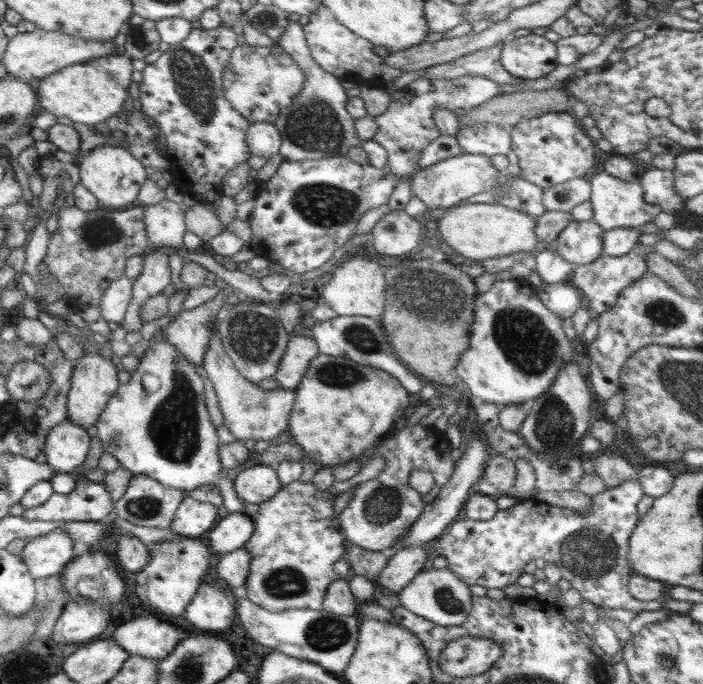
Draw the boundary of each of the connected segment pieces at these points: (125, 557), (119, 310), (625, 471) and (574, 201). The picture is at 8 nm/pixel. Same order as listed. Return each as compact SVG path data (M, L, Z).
M131 533L122 534L116 542L114 555L124 570L136 574L150 562L150 551L147 546Z
M122 276L110 281L100 299L100 316L107 322L122 324L128 303L132 301L133 280Z
M603 451L591 461L594 463L594 473L604 480L607 488L614 488L622 481L639 478L636 470L622 456Z
M573 178L543 190L547 211L571 212L578 204L591 201L591 184L583 178Z

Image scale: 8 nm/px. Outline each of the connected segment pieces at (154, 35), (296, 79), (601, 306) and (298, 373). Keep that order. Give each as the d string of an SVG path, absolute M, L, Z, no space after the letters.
M135 13L123 23L124 56L130 59L142 60L155 50L159 49L161 36L155 27L155 20L142 18Z
M248 44L237 46L232 52L228 67L222 74L224 97L232 107L252 122L270 122L275 124L280 109L288 107L302 91L304 72L297 67L294 60L280 47L252 47Z
M638 242L628 254L622 256L602 254L590 264L575 265L569 283L586 296L586 300L589 302L587 308L590 308L595 315L600 314L616 302L624 288L634 284L635 280L646 274L649 270L646 265L646 254L650 254L650 252L655 252L653 244L645 246Z
M291 335L288 348L282 355L279 371L274 374L282 389L295 390L300 384L310 361L320 354L314 337Z

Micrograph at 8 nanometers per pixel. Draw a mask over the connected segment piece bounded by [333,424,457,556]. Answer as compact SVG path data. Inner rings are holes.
M419 424L402 428L393 437L387 437L376 446L376 457L384 458L384 470L368 481L356 485L356 491L348 506L333 522L340 524L338 532L346 542L356 544L368 551L393 556L392 545L401 540L411 525L420 517L424 507L441 492L442 486L454 475L457 462L451 456L453 446L446 434ZM412 471L432 474L435 484L426 494L414 490L408 483Z

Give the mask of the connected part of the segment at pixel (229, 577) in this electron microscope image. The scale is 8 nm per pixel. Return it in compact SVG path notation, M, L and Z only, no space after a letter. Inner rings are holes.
M240 548L217 557L213 562L212 574L221 583L232 588L240 588L246 582L249 568L250 554L246 548Z

